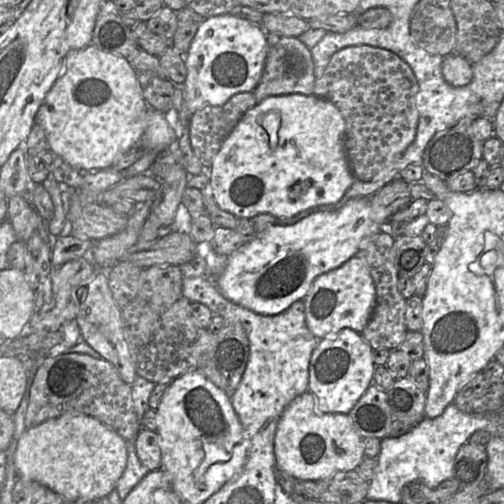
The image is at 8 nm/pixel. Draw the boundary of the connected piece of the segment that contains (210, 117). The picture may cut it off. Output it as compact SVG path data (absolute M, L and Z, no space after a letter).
M240 92L222 106L206 106L191 116L190 142L202 165L210 169L225 139L243 115L256 104L253 92Z

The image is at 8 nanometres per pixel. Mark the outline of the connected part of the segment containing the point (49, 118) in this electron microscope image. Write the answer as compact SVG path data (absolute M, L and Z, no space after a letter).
M90 44L67 54L65 70L47 93L35 123L43 128L55 157L79 170L96 173L111 168L138 142L145 131L148 109L131 63Z

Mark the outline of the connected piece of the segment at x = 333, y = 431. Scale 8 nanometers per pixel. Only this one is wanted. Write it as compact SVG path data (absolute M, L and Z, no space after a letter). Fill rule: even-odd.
M306 391L286 407L274 438L276 468L297 481L321 481L336 472L356 470L365 458L363 438L348 414L323 414L317 408L315 396Z

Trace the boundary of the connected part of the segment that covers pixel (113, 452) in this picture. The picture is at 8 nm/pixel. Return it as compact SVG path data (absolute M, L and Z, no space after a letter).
M72 411L27 428L17 441L14 465L19 477L46 486L70 502L108 497L127 464L128 441L98 419Z

